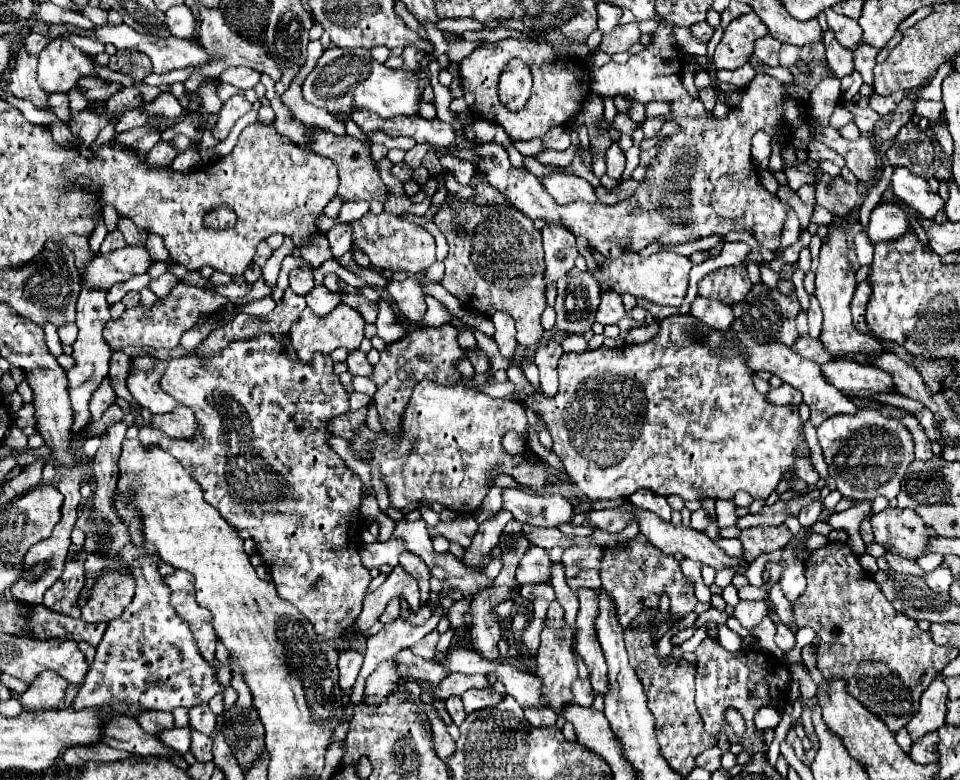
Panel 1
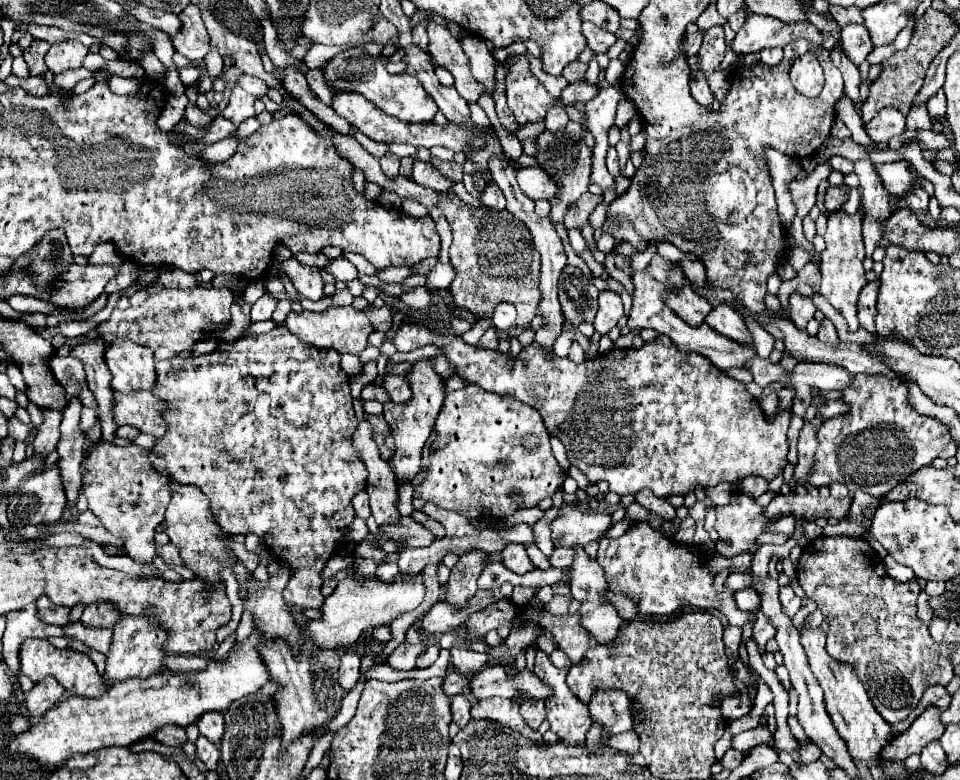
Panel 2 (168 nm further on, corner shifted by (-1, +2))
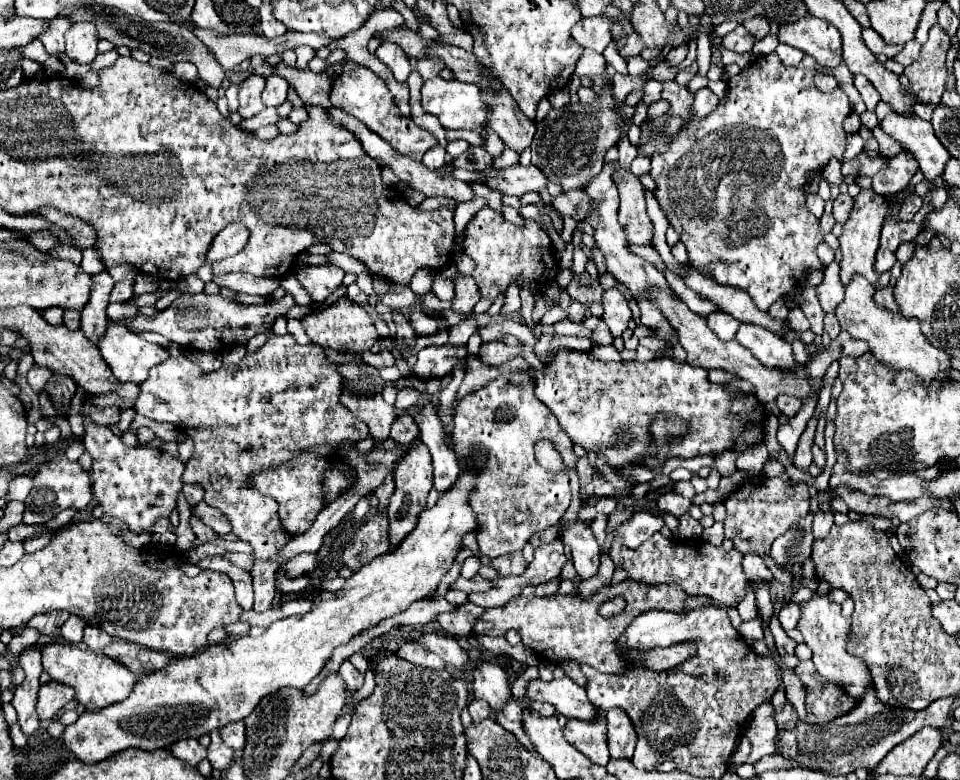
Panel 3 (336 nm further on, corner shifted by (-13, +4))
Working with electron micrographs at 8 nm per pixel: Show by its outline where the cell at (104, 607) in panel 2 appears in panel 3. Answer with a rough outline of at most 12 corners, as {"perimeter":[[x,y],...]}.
{"perimeter":[[86,627],[82,643],[102,653],[112,637],[96,627]]}

